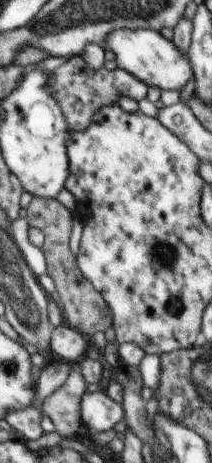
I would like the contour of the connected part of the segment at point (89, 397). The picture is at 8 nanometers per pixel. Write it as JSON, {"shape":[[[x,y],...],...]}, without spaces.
{"shape":[[[85,390],[81,399],[81,418],[90,431],[106,431],[125,419],[125,411],[122,405],[106,394],[106,391]]]}

